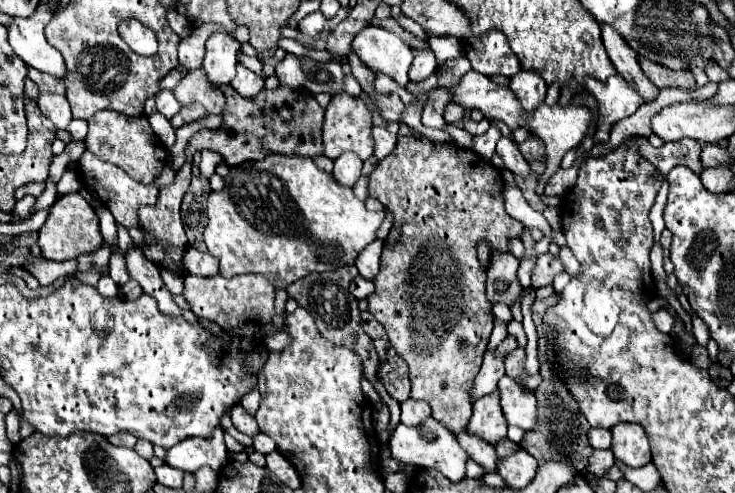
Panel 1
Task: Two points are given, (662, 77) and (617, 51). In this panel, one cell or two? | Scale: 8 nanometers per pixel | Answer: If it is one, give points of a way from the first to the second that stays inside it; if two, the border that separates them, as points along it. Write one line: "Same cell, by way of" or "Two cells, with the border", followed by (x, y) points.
Two cells, with the border (639, 57), (639, 63), (644, 74), (660, 90)

